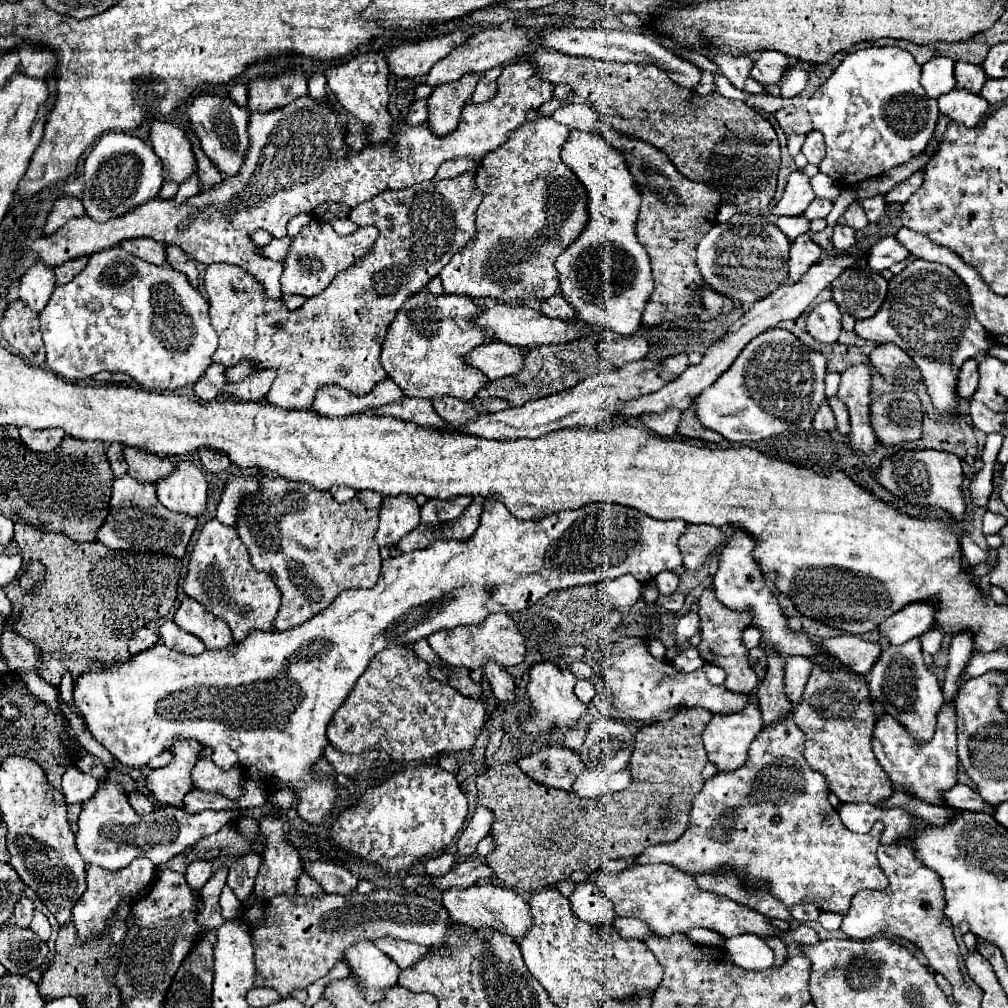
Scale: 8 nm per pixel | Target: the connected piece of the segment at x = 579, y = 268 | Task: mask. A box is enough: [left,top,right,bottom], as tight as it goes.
[556,129,654,335]

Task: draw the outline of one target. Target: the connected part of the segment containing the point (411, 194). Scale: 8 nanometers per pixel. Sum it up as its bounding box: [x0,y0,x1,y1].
[204,171,482,409]

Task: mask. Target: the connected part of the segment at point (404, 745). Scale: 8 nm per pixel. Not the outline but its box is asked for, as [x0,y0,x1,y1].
[328,647,484,763]

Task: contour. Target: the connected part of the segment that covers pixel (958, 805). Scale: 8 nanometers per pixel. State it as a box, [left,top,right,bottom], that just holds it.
[944,785,992,811]

